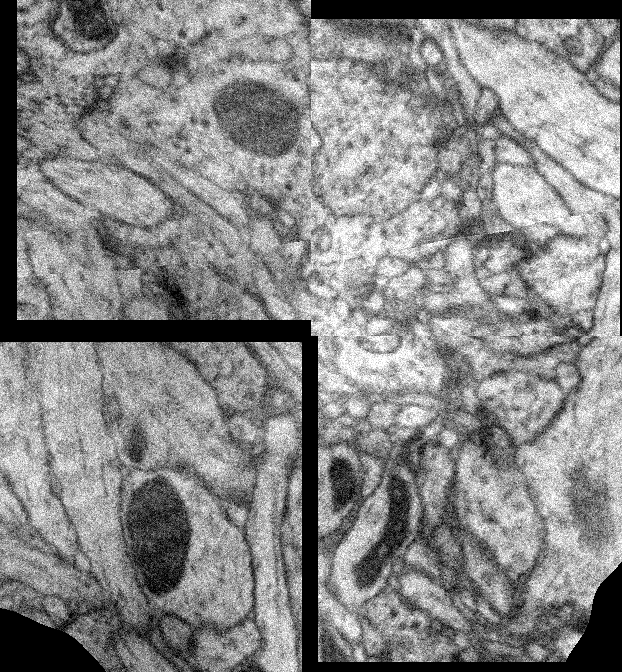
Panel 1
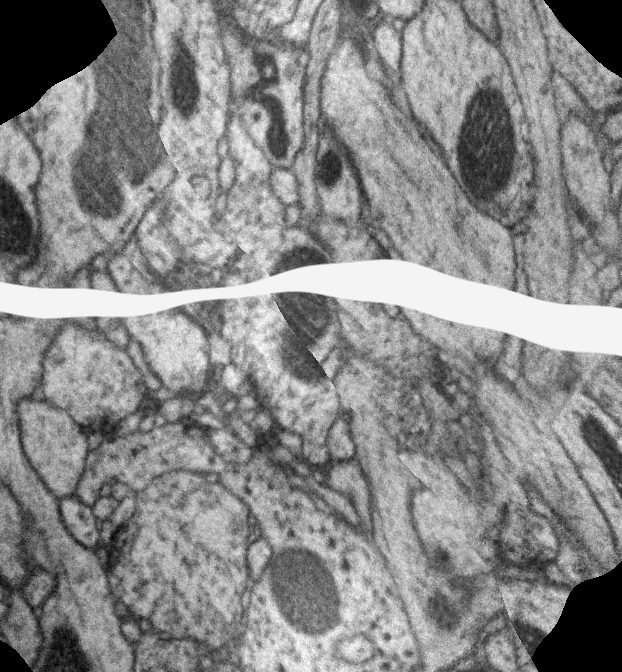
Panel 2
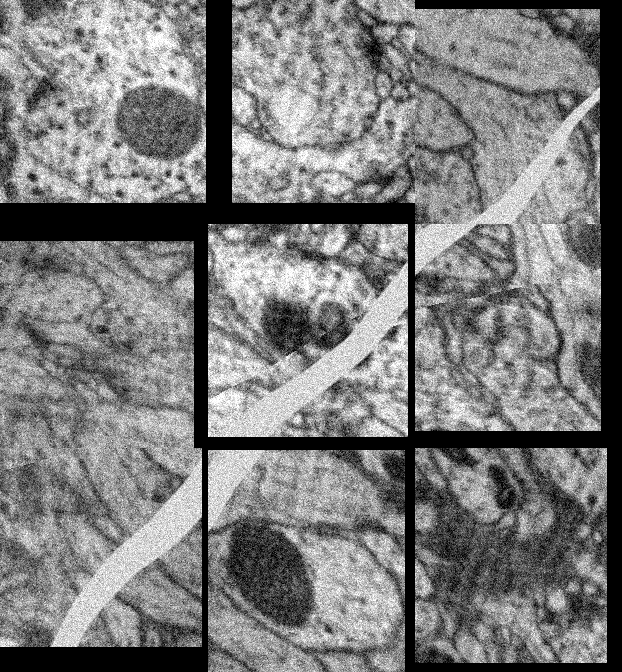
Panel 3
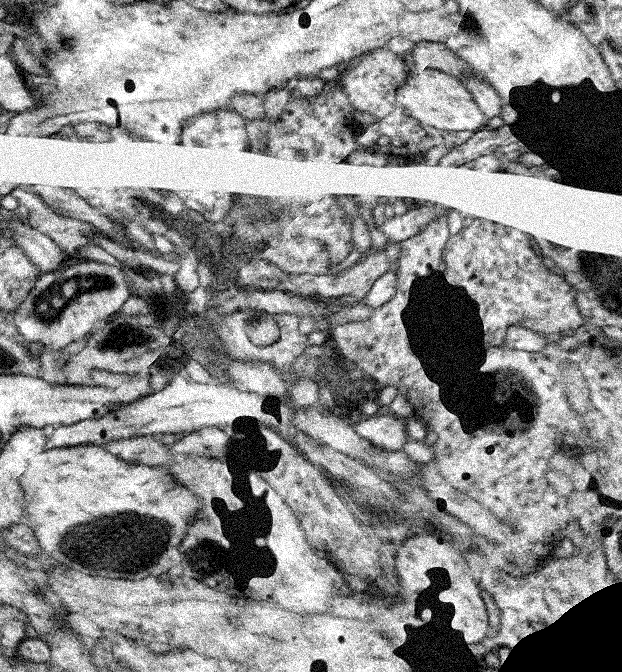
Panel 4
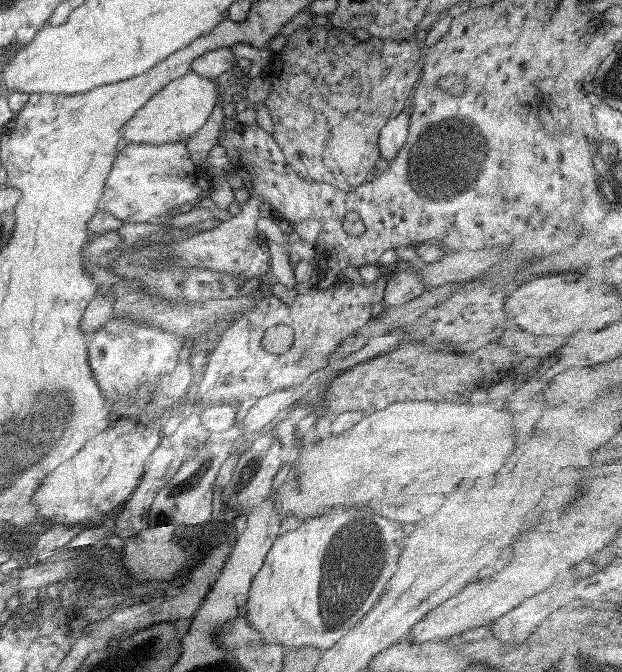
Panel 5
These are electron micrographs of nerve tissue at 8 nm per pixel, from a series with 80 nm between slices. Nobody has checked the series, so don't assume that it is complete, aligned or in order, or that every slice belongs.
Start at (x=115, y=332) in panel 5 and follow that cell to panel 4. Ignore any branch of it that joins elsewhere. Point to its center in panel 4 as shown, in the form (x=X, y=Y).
(x=216, y=137)

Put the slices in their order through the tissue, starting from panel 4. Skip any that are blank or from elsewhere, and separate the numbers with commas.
4, 1, 5, 3, 2

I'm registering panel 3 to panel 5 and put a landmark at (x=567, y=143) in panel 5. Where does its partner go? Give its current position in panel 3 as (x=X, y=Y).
(x=32, y=126)

